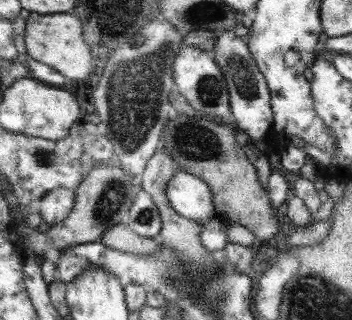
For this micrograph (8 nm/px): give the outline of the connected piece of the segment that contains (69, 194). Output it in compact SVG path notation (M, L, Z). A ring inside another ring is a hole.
M57 187L45 194L39 208L43 221L53 226L65 220L74 208L75 195L75 190L65 187Z

